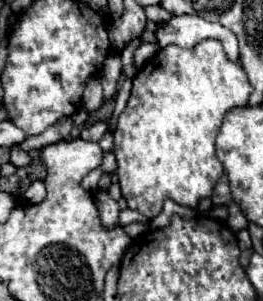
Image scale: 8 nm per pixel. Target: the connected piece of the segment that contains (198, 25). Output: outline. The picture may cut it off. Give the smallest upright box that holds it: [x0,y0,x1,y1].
[155,16,239,62]

